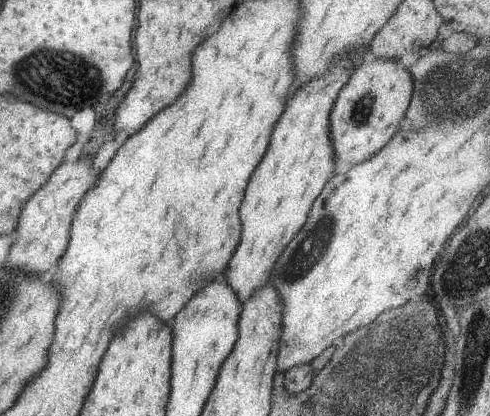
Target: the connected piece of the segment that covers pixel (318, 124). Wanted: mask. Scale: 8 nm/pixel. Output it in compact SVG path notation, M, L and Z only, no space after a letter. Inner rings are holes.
M368 46L355 50L346 58L337 60L326 76L298 87L287 98L284 114L272 131L270 147L248 181L240 207L242 239L223 275L241 307L250 300L255 290L269 281L276 261L304 227L314 200L337 171L334 145L330 139L330 113L338 93L351 77L351 65L366 55Z

